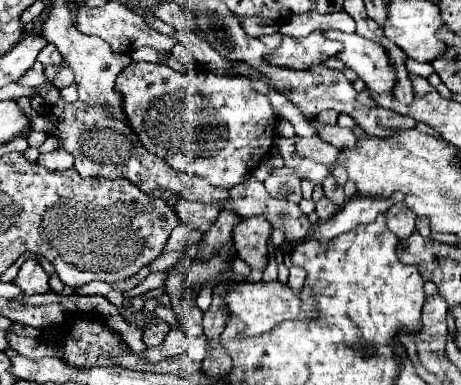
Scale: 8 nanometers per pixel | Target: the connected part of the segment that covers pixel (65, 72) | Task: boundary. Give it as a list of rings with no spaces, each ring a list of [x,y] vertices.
[[[68,67],[63,68],[61,71],[59,71],[53,80],[53,85],[58,90],[68,87],[73,83],[74,83],[74,73]]]

